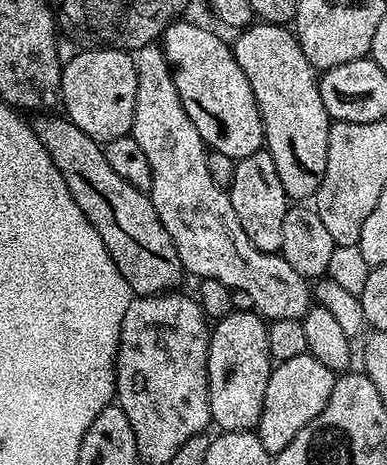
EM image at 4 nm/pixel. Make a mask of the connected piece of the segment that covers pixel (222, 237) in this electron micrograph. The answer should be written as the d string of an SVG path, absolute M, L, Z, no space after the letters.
M157 45L141 47L135 53L135 62L137 65L137 88L135 89L135 117L133 118L133 129L131 134L135 141L139 141L139 146L143 149L145 156L147 156L148 163L151 164L151 185L153 188L150 189L147 194L149 200L155 205L155 213L159 213L159 221L163 221L163 229L167 229L167 233L171 237L171 241L179 253L182 268L184 268L188 274L190 271L191 274L197 275L196 278L198 280L218 279L219 281L223 281L223 285L227 285L233 291L248 293L257 314L264 317L266 320L301 320L307 313L309 306L311 306L310 284L299 273L295 273L295 269L291 269L291 265L287 265L287 261L282 257L282 255L280 255L280 253L255 249L255 245L251 245L251 237L247 237L247 233L243 233L243 225L239 225L239 217L235 217L235 209L231 209L228 190L224 187L220 187L219 185L215 185L215 181L211 181L211 173L207 169L207 161L205 160L205 156L207 154L205 142L203 142L203 140L199 137L199 129L195 129L195 125L191 125L191 121L183 109L183 101L179 101L179 89L175 89L173 71L169 68L169 62L167 61L164 50Z

